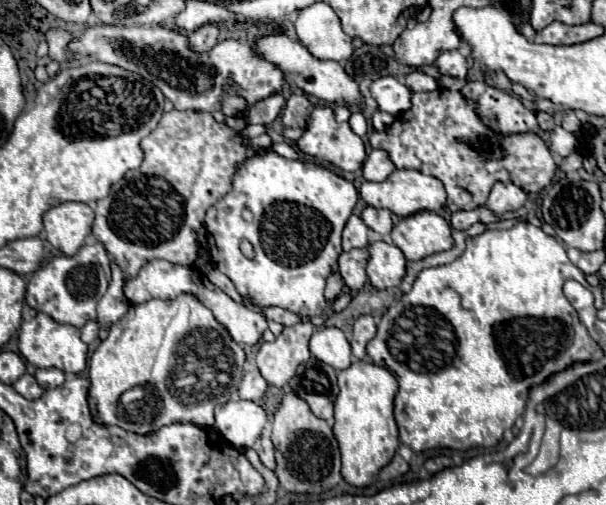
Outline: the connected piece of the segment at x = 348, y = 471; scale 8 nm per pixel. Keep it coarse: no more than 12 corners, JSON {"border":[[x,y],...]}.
{"border":[[337,372],[341,474],[365,488],[393,460],[395,376]]}

